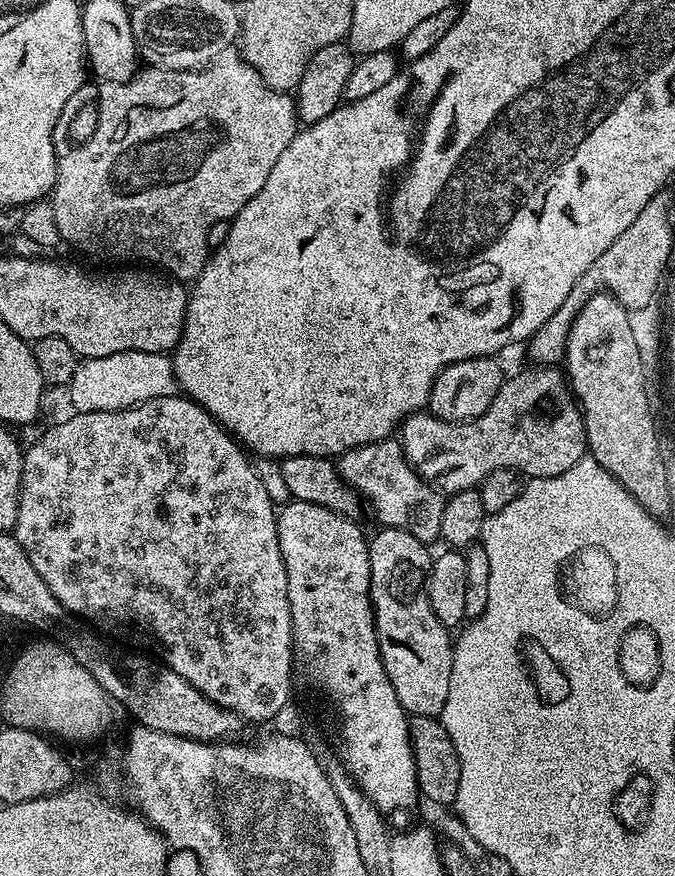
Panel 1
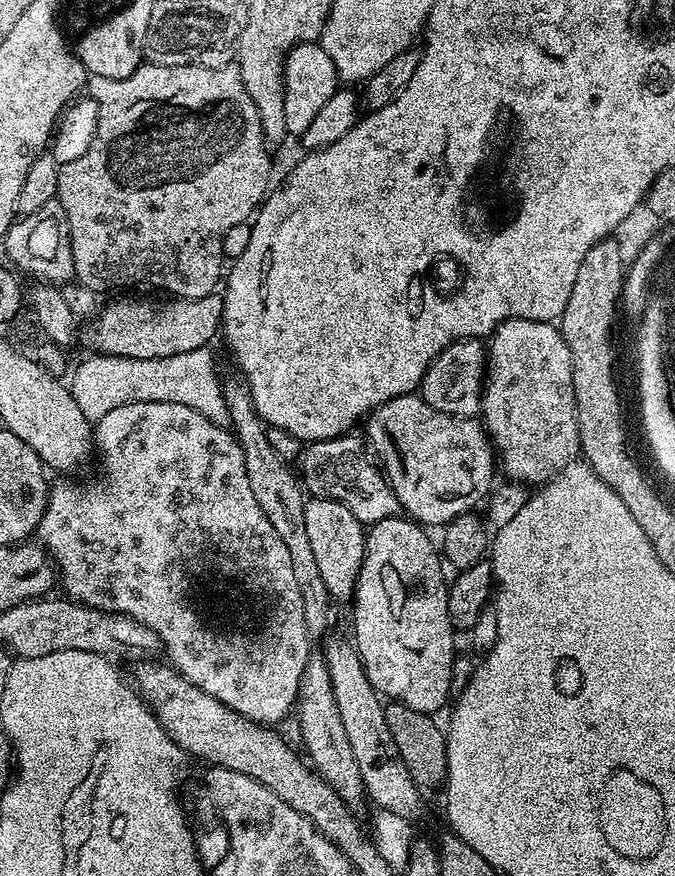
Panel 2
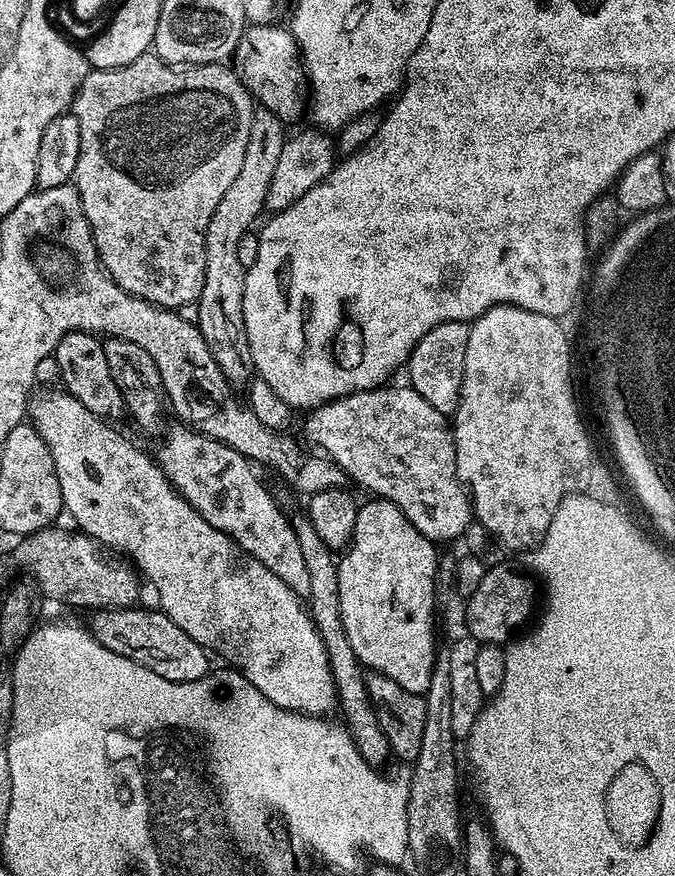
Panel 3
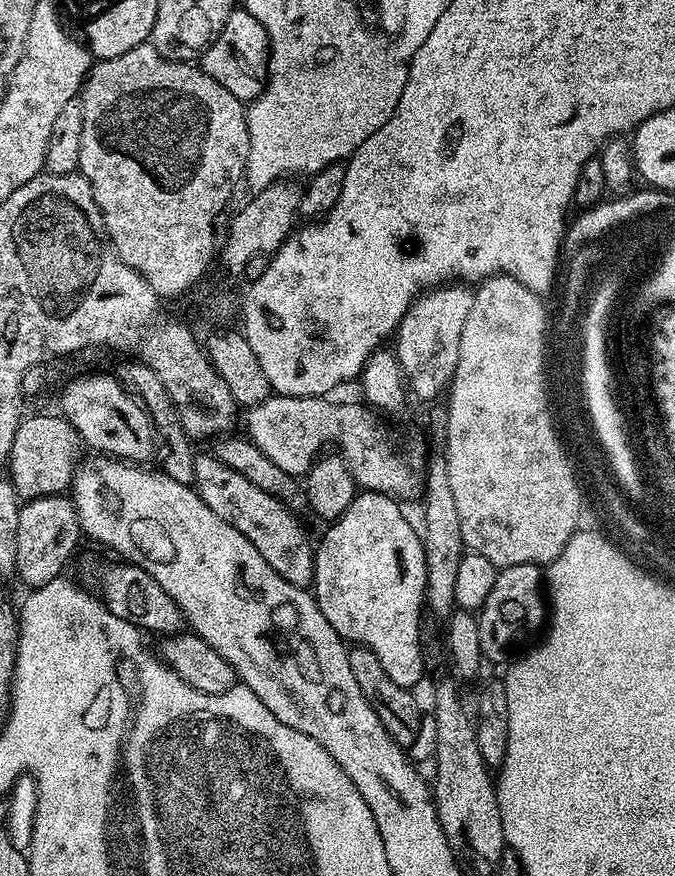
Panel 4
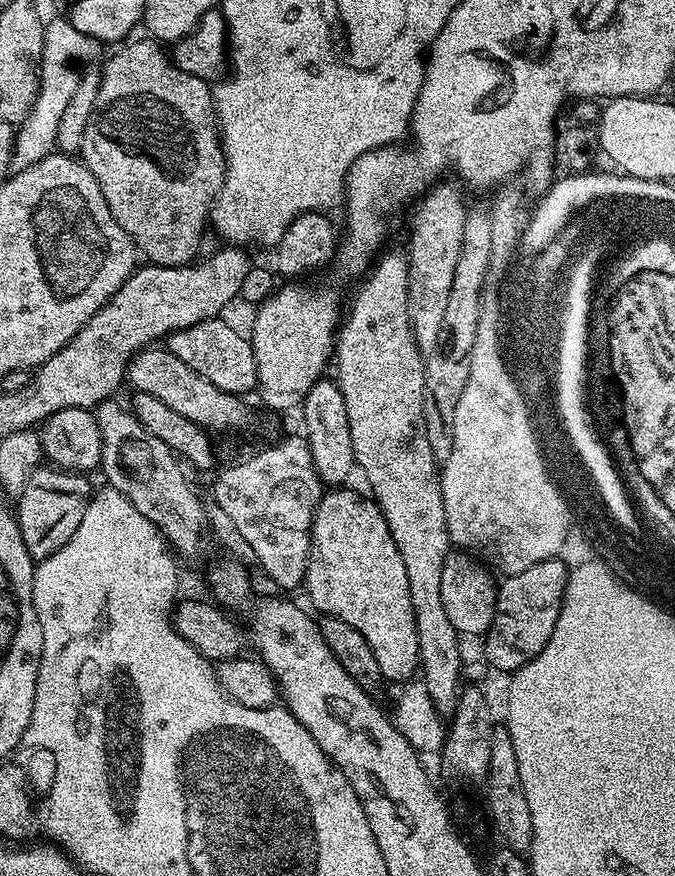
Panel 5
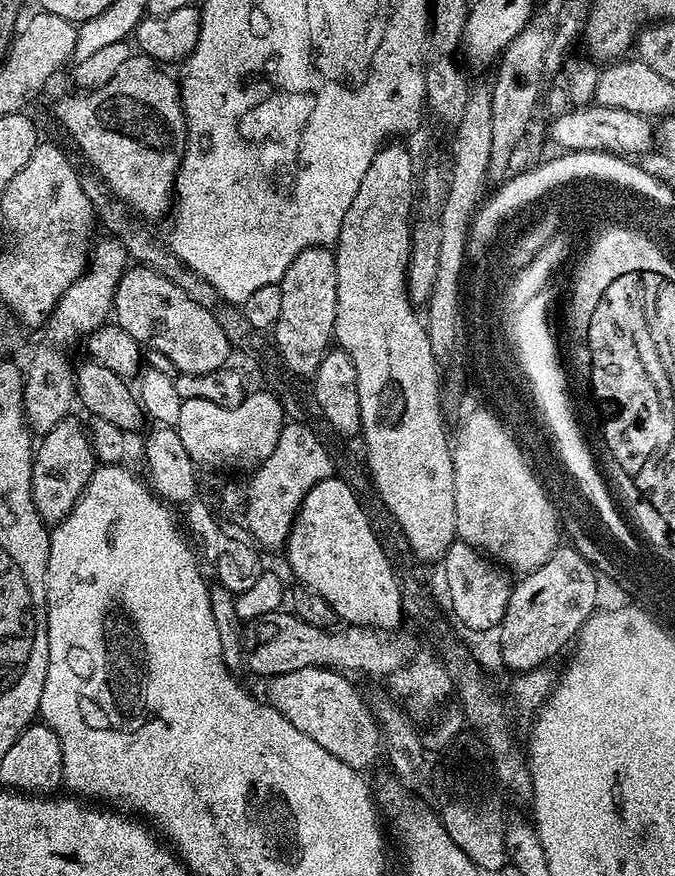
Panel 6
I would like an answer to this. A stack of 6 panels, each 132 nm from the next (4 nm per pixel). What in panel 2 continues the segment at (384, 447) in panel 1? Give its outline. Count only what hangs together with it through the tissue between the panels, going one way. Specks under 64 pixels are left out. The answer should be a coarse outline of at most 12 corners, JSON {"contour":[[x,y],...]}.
{"contour":[[356,434],[311,441],[298,472],[309,497],[371,526],[402,509]]}

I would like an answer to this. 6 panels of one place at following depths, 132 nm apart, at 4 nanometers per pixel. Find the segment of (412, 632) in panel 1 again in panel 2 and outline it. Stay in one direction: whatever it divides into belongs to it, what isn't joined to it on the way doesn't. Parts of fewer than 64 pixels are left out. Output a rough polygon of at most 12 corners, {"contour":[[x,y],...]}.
{"contour":[[417,521],[367,529],[354,645],[380,696],[436,714],[458,655]]}

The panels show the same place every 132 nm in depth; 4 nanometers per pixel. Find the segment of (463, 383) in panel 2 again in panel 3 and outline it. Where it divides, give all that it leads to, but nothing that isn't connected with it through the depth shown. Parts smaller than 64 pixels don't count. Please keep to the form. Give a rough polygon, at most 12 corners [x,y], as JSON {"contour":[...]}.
{"contour":[[442,322],[408,356],[407,383],[455,413],[469,325]]}

